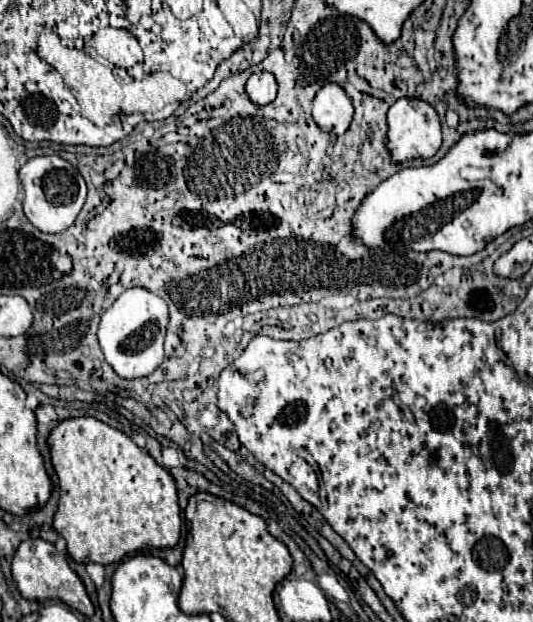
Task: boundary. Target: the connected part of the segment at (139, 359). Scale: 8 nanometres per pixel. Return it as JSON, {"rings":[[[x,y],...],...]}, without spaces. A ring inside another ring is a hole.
{"rings":[[[142,286],[126,290],[100,320],[98,340],[106,362],[120,378],[142,378],[152,374],[164,358],[164,336],[168,326],[168,304]]]}

